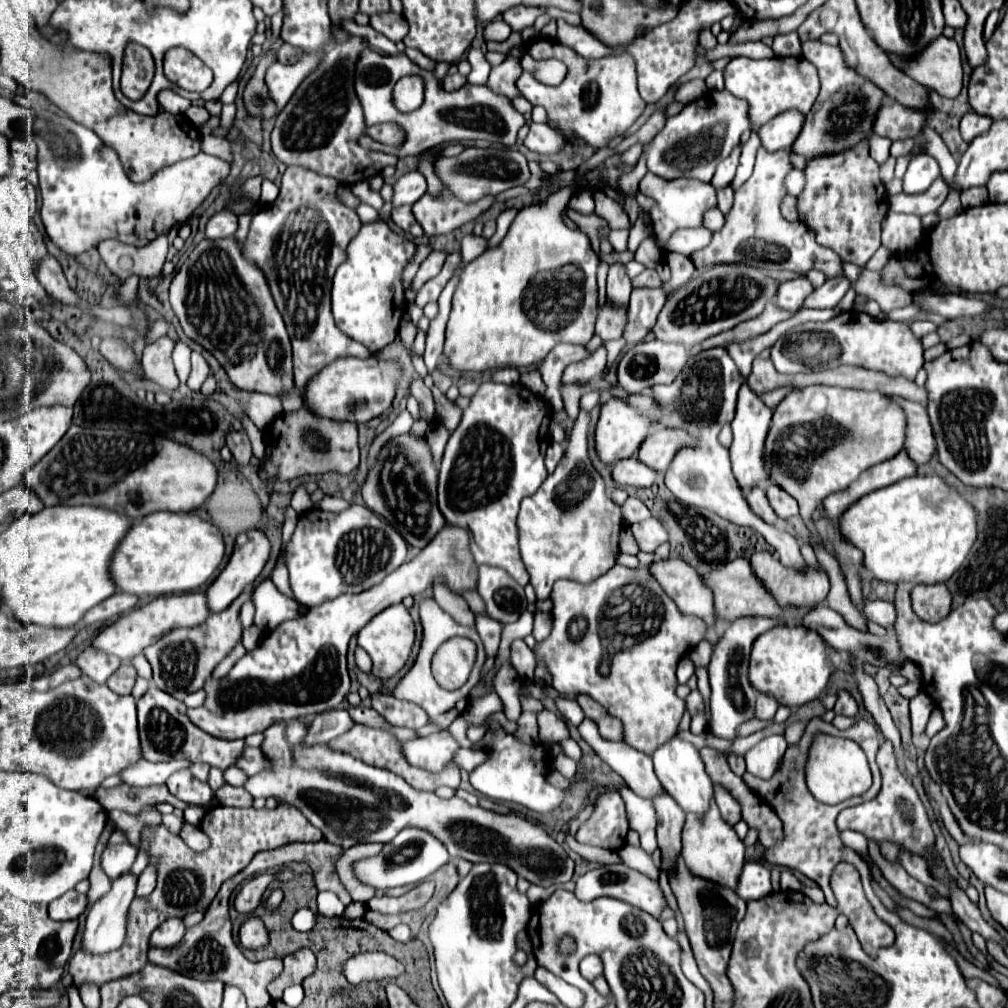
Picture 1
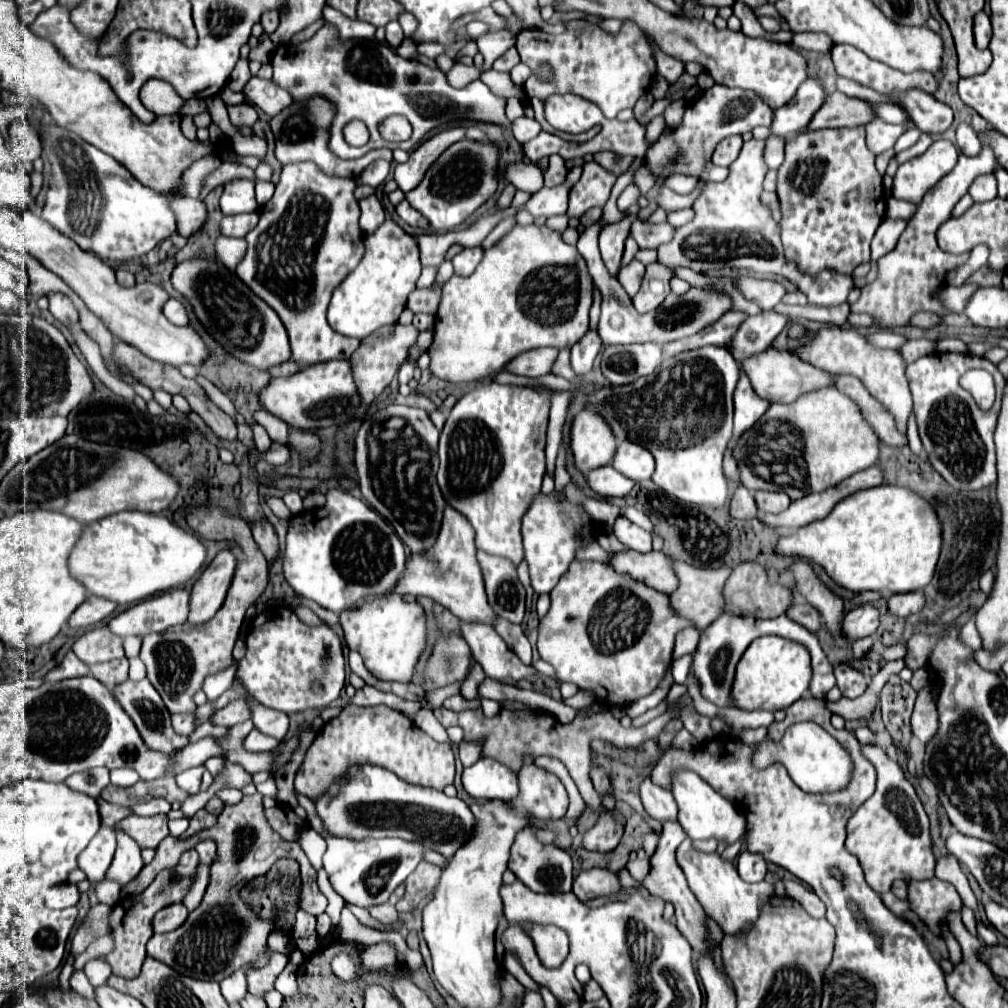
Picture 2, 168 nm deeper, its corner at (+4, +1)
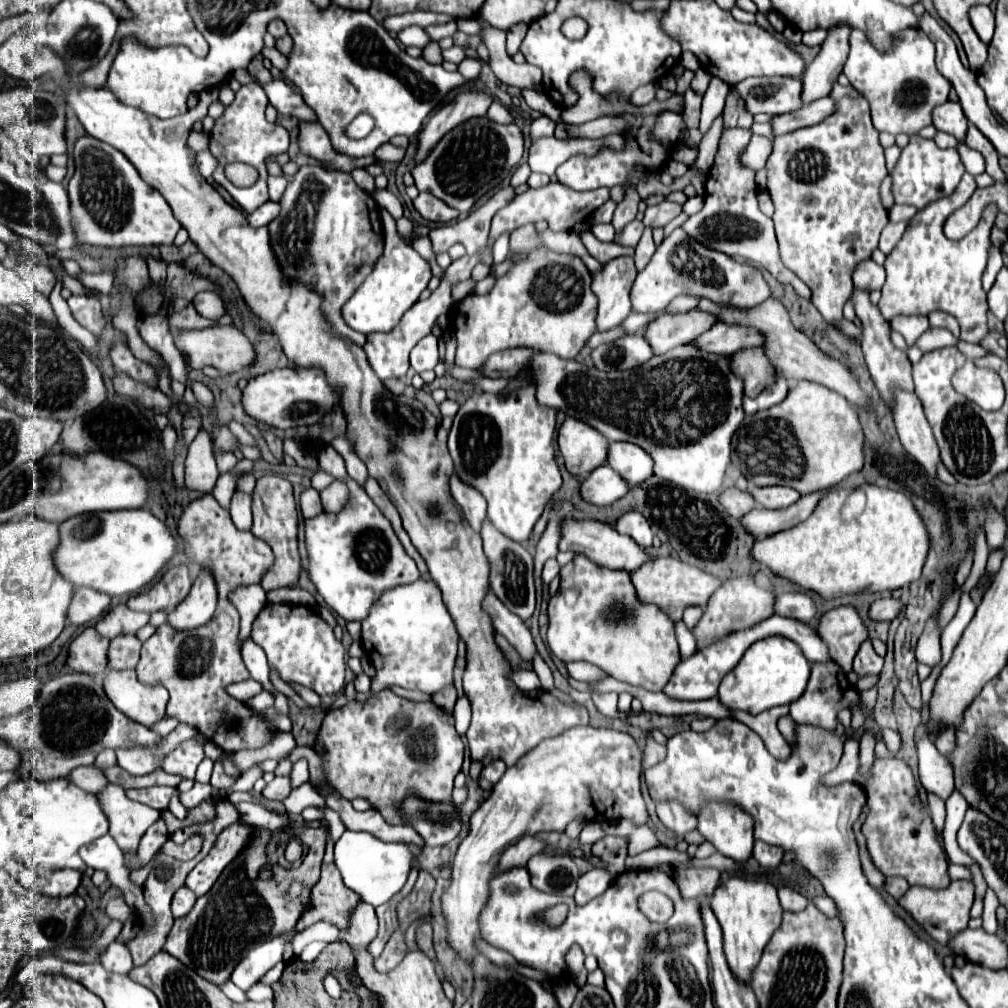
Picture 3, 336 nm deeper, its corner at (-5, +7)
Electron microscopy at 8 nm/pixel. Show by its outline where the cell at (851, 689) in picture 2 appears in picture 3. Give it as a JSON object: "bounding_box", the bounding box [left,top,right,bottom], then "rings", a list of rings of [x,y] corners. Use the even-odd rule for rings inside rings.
{"bounding_box":[854,638,882,676],"rings":[[[868,638],[866,644],[862,644],[862,648],[858,648],[856,656],[854,656],[854,670],[858,672],[858,676],[864,674],[878,674],[882,670],[882,658],[874,652],[872,642]]]}

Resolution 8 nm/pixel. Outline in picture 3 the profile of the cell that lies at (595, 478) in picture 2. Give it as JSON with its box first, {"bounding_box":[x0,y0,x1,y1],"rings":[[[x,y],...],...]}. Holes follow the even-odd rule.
{"bounding_box":[580,464,628,506],"rings":[[[602,464],[594,472],[590,472],[580,484],[582,500],[594,506],[608,506],[620,500],[626,492],[628,492],[628,484],[608,464]]]}

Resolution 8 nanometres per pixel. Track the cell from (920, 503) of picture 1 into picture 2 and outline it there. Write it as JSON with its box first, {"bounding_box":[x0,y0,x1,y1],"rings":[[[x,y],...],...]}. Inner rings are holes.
{"bounding_box":[777,484,943,594],"rings":[[[881,484],[871,490],[861,490],[841,500],[827,518],[799,528],[791,536],[777,542],[777,552],[785,556],[799,556],[811,560],[827,570],[827,574],[843,588],[853,592],[879,590],[883,594],[913,592],[925,588],[937,570],[937,556],[943,546],[943,524],[933,506],[917,492],[903,486]]]}

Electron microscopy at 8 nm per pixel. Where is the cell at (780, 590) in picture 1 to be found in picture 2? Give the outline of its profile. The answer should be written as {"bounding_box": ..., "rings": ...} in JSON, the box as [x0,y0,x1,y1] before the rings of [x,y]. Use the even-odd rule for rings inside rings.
{"bounding_box":[725,562,795,618],"rings":[[[741,562],[733,568],[725,584],[725,610],[733,614],[743,614],[743,608],[755,606],[755,618],[777,618],[787,612],[793,604],[795,592],[781,582],[771,582],[765,568],[757,562]]]}

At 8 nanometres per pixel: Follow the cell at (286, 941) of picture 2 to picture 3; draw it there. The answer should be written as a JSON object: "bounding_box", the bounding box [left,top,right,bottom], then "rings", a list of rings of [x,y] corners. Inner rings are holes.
{"bounding_box":[230,930,294,990],"rings":[[[294,930],[289,934],[281,935],[276,938],[270,938],[265,941],[256,942],[246,956],[238,962],[234,968],[230,980],[242,988],[248,990],[252,984],[256,984],[278,960],[282,960],[284,944],[294,936]]]}

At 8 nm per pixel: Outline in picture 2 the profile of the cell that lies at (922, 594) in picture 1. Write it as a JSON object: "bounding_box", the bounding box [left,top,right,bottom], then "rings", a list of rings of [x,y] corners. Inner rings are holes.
{"bounding_box":[889,590,925,618],"rings":[[[921,590],[889,596],[889,612],[895,616],[907,618],[911,614],[921,612],[923,608],[925,608],[925,594]]]}

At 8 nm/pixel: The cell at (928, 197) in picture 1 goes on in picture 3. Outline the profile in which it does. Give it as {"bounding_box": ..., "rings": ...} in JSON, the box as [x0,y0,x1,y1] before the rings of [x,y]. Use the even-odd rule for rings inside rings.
{"bounding_box":[890,204,918,222],"rings":[[[896,204],[892,210],[890,210],[890,220],[892,222],[900,222],[900,220],[910,220],[914,214],[916,214],[918,210],[914,208],[914,206],[900,206],[900,204]]]}

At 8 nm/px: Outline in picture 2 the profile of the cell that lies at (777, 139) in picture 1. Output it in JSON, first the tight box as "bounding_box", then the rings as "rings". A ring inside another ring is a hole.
{"bounding_box":[771,78,825,140],"rings":[[[809,78],[807,82],[801,84],[797,96],[789,104],[773,112],[771,132],[783,140],[789,140],[791,136],[805,132],[809,128],[813,114],[823,106],[823,100],[825,100],[825,92],[819,80]]]}

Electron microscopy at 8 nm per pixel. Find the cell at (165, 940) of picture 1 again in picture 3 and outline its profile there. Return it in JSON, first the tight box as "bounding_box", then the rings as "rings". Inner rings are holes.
{"bounding_box":[172,886,196,918],"rings":[[[182,886],[182,888],[174,894],[174,898],[172,898],[172,914],[174,914],[176,918],[186,916],[186,914],[192,910],[194,902],[196,902],[196,896],[194,896],[186,886]]]}

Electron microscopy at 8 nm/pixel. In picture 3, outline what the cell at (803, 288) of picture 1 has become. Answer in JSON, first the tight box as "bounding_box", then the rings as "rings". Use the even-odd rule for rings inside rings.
{"bounding_box":[630,228,770,312],"rings":[[[676,228],[656,248],[648,266],[642,272],[638,272],[630,292],[632,310],[662,312],[680,294],[708,298],[714,304],[730,304],[734,308],[752,308],[770,298],[770,286],[766,284],[764,276],[752,266],[734,262],[730,256],[722,252],[698,246],[696,240],[690,240],[682,234],[682,228]]]}

